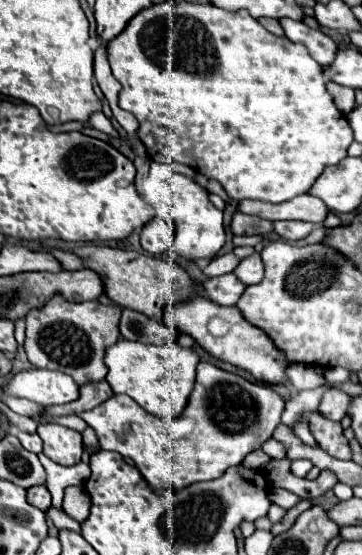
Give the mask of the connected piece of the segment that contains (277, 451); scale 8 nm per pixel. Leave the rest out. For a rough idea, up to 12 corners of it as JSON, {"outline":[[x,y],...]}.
{"outline":[[277,439],[261,447],[271,459],[283,459],[285,447]]}

